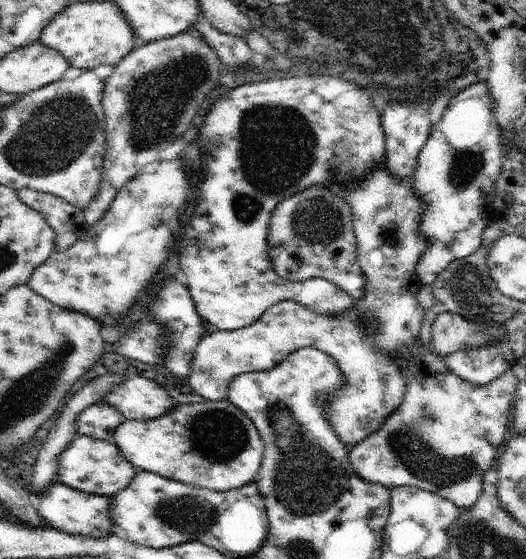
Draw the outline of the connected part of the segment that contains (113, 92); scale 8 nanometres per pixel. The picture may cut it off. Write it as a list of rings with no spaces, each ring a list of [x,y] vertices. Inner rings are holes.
[[[190,29],[170,38],[148,44],[142,43],[140,48],[132,50],[120,60],[114,72],[105,80],[103,89],[102,106],[106,118],[107,147],[98,192],[83,210],[87,228],[102,220],[104,214],[108,212],[108,206],[130,178],[133,178],[146,164],[158,160],[159,154],[162,154],[167,146],[191,128],[191,122],[198,111],[201,111],[200,106],[204,100],[219,86],[221,63],[216,50],[208,46],[200,34],[192,35]]]

